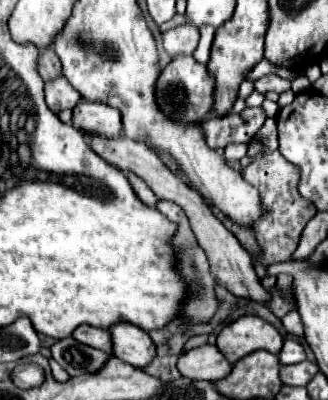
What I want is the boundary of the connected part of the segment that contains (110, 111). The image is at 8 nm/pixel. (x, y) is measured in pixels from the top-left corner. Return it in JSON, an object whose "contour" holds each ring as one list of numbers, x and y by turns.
{"contour":[[80,100,74,108,72,126,84,134,98,134,106,138,118,138,122,134,122,118,118,110,106,106,104,102]]}

